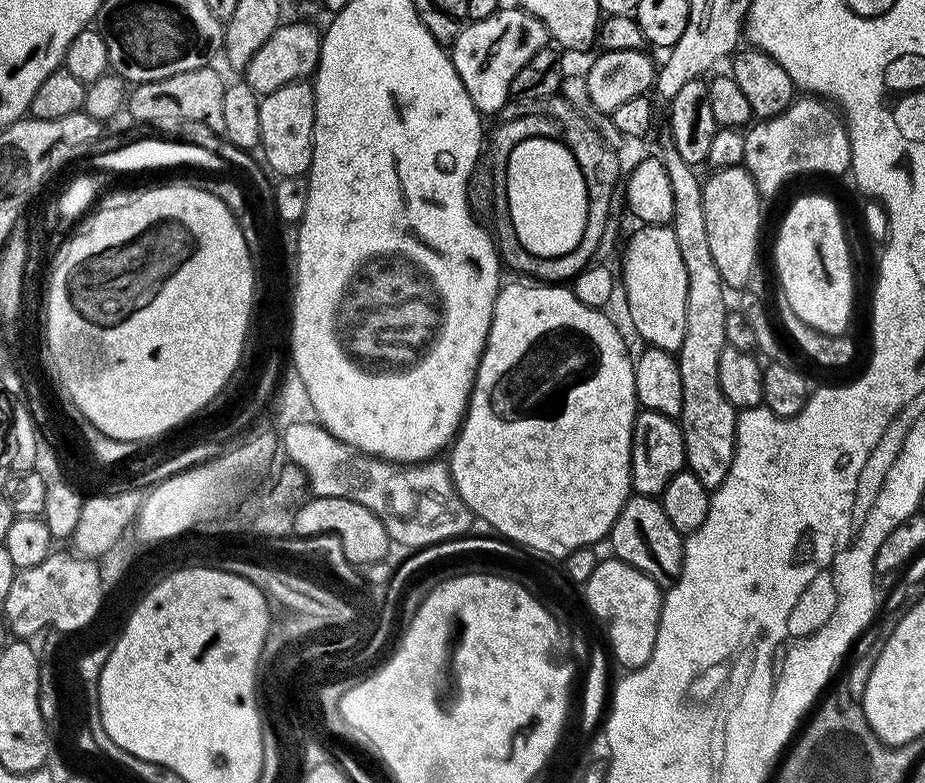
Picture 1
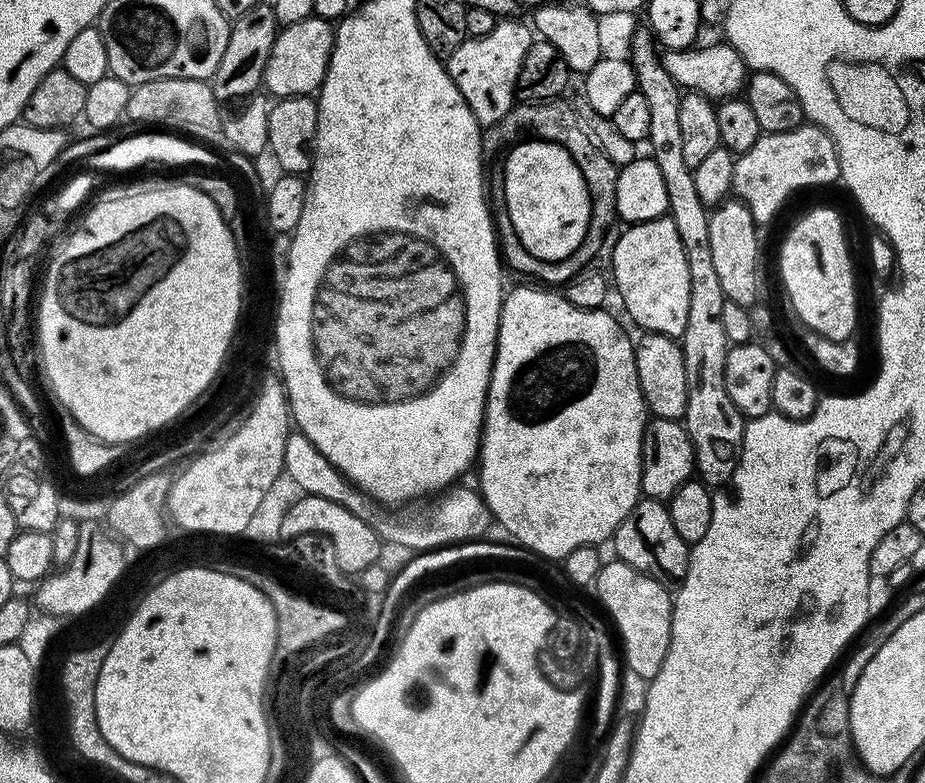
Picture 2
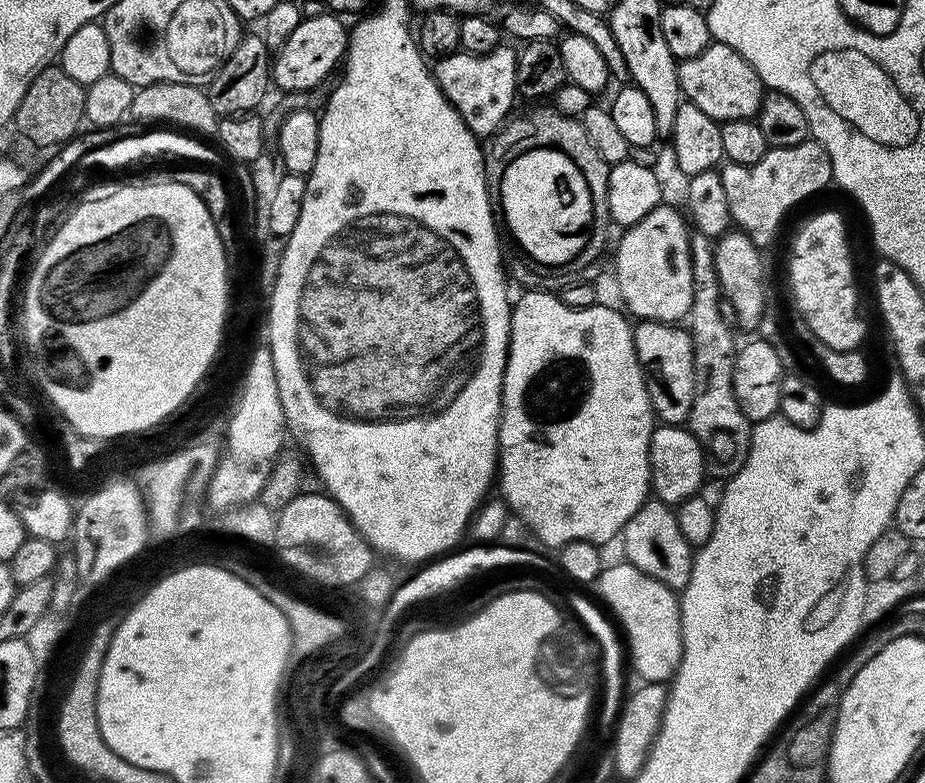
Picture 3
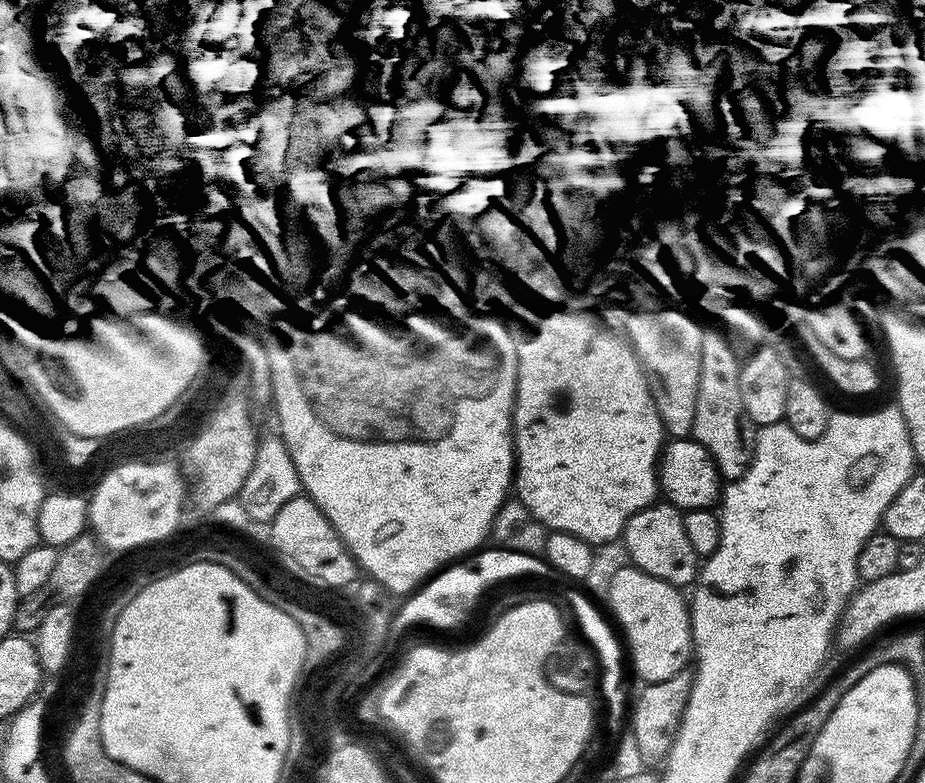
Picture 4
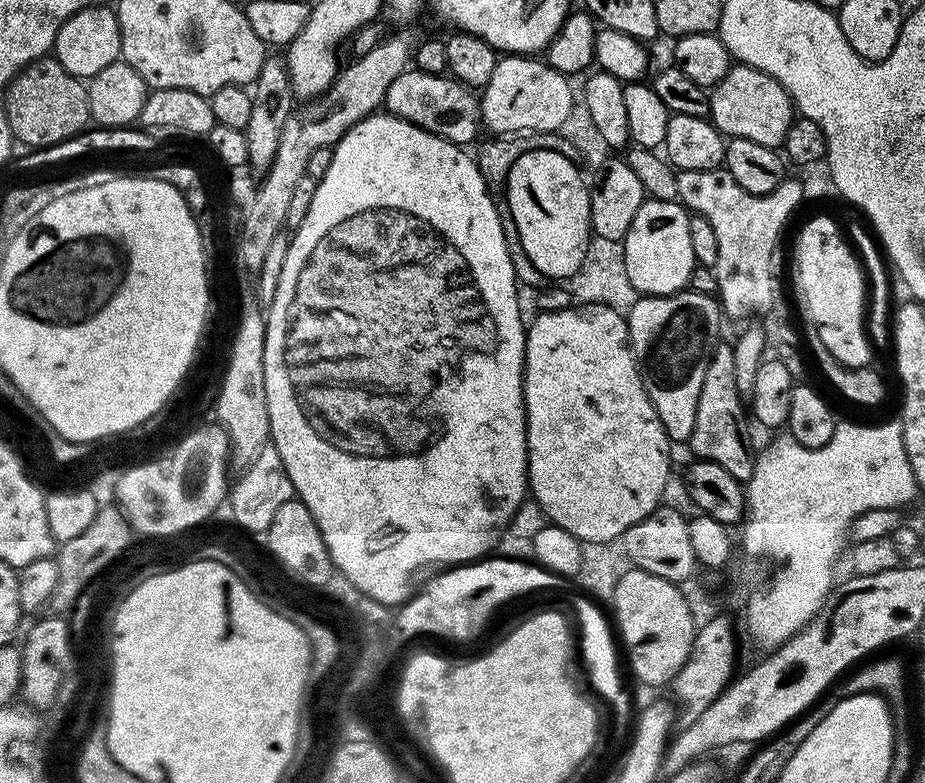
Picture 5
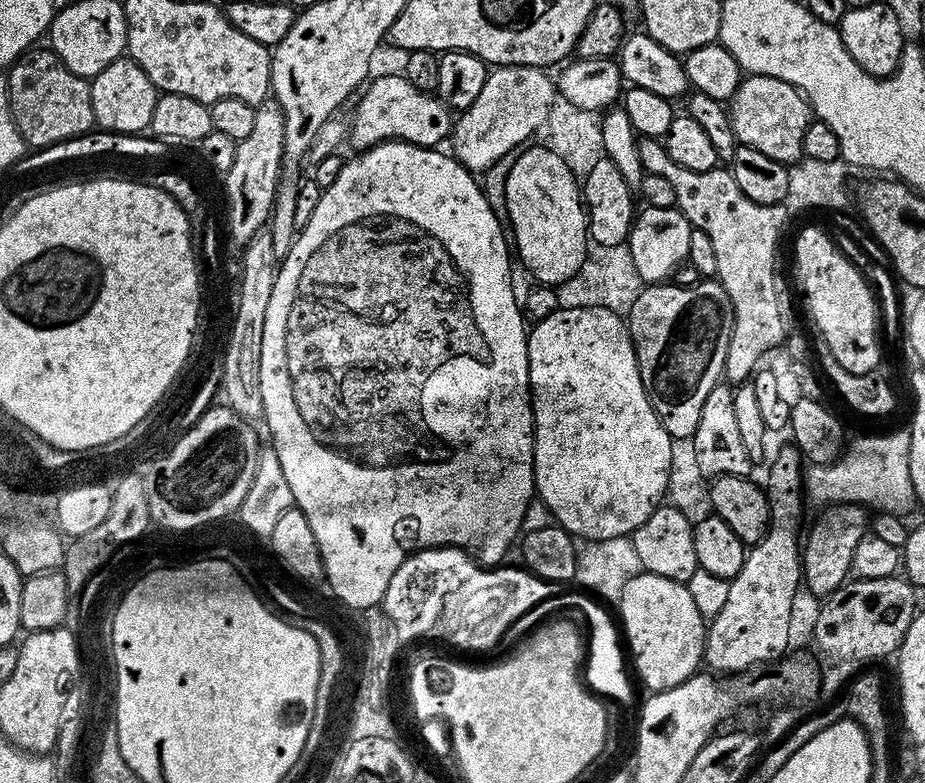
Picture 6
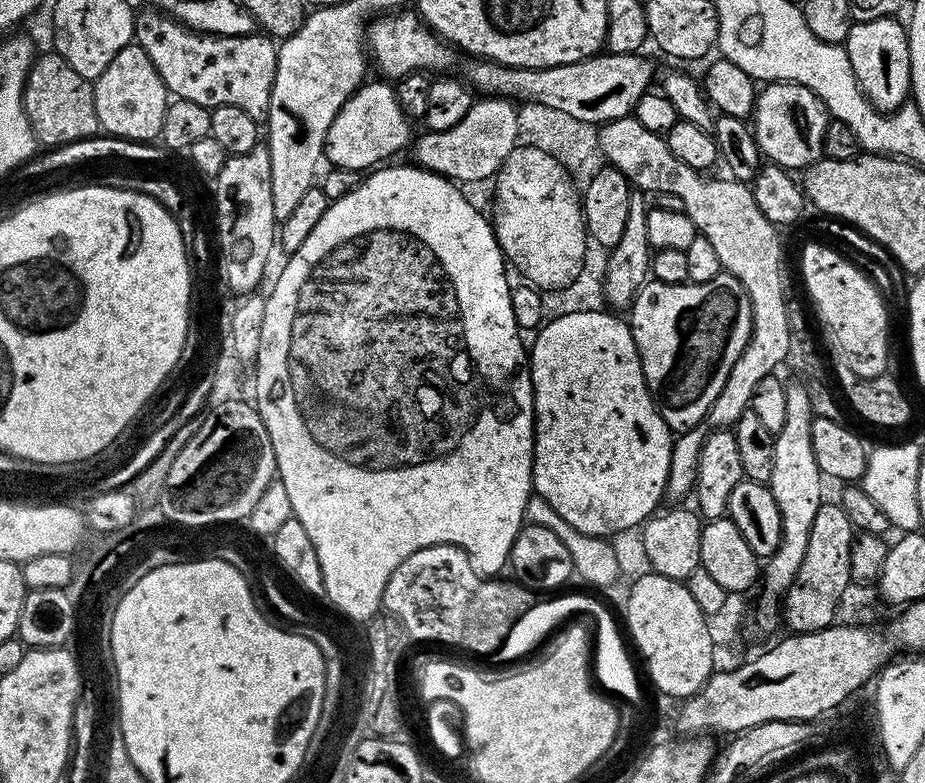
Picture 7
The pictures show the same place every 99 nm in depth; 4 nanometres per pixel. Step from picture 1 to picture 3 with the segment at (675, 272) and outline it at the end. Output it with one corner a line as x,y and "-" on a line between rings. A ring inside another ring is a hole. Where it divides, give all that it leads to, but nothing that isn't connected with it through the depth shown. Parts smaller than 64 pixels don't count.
661,202
657,208
650,210
650,214
646,214
646,218
642,218
642,222
631,225
625,232
628,233
621,238
620,245
616,248
616,284
620,287
621,298
624,299
625,306
623,305
623,307
627,309
633,317
636,315
636,318
640,320
657,320
659,324
676,324
677,322
683,321
688,315
690,302
692,301
692,259
690,258
690,246
688,245
690,224
686,219
685,213
681,211
681,209
679,212
678,209
671,208
668,202

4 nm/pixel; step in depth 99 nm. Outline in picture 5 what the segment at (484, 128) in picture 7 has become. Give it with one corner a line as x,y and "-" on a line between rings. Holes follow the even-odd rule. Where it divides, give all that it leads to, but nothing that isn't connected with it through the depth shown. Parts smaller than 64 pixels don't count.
522,54
505,55
497,61
487,86
481,89
478,100
481,125
494,136
559,131
576,103
570,84
569,77
541,59

